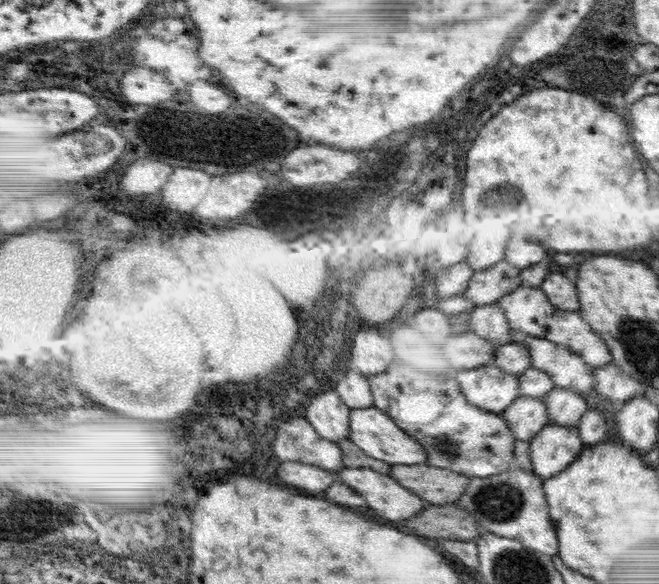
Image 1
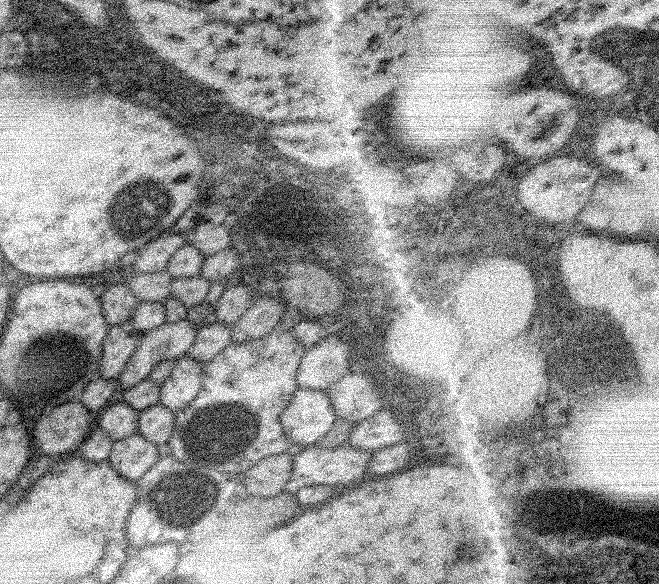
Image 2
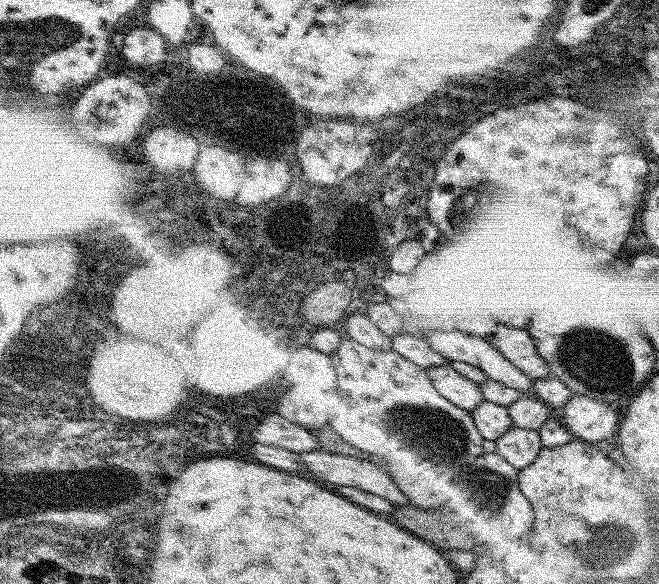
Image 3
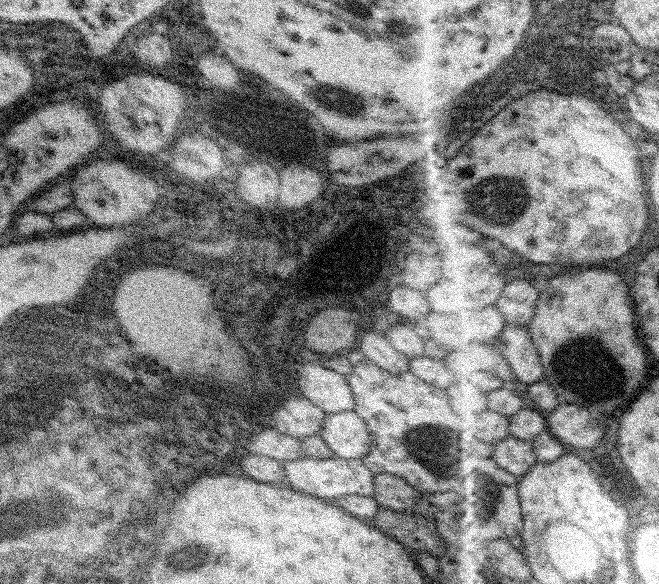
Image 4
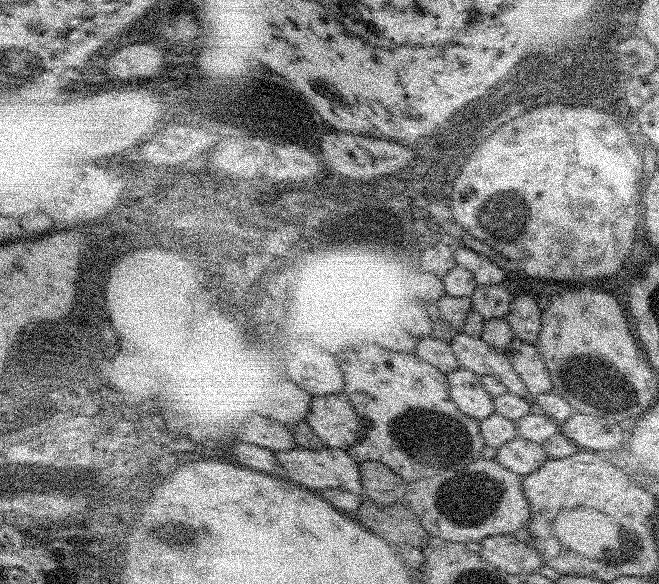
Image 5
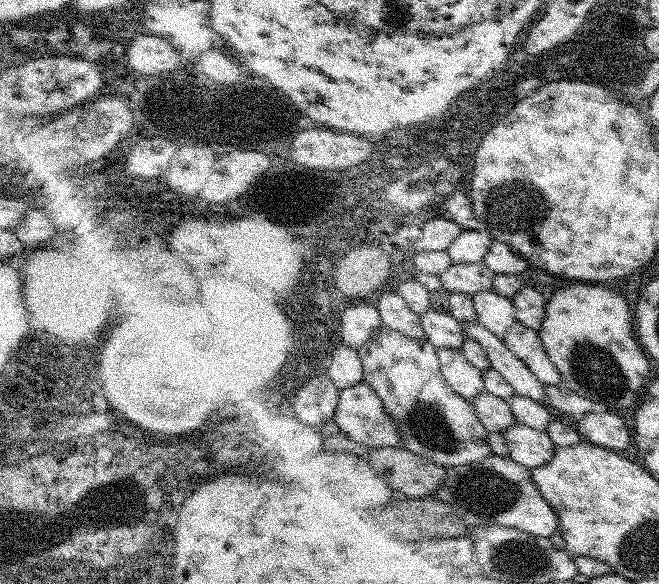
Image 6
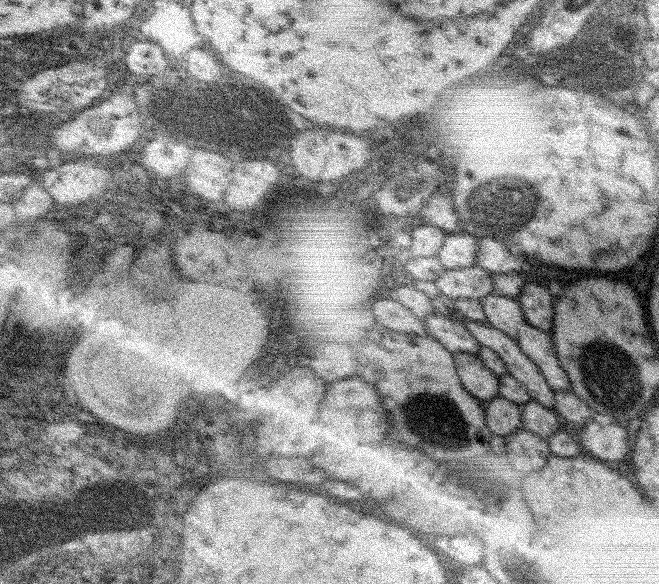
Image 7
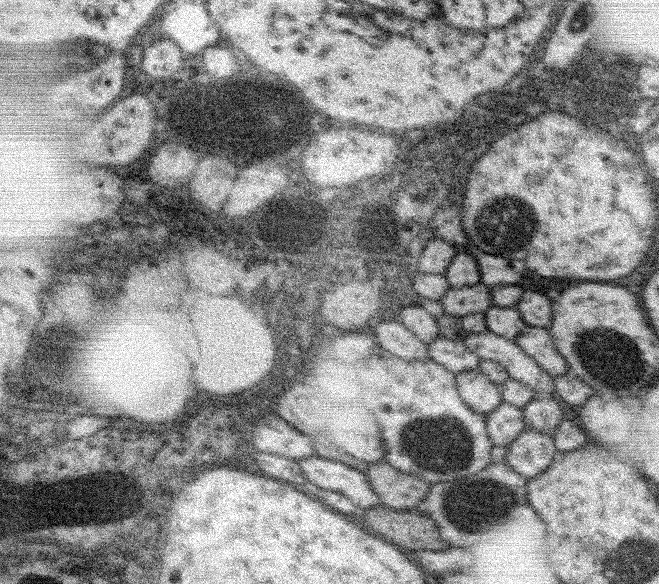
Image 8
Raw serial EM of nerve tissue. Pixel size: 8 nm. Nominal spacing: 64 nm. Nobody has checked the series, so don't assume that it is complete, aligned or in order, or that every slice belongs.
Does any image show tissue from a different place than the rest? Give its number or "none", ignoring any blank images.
none

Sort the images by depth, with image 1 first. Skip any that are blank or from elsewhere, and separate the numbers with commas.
1, 6, 7, 8, 3, 2, 5, 4

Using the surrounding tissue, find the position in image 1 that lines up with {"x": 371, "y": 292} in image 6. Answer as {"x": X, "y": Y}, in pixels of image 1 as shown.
{"x": 381, "y": 321}

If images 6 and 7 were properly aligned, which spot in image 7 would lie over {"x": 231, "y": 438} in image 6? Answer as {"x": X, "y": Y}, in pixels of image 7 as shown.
{"x": 211, "y": 439}

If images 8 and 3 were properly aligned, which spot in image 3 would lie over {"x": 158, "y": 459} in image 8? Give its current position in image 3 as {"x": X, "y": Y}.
{"x": 156, "y": 453}

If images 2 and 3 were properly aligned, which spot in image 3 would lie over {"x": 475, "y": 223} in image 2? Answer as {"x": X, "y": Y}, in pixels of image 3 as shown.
{"x": 185, "y": 214}

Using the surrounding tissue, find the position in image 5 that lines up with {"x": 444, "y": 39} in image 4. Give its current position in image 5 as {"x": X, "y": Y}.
{"x": 420, "y": 65}

